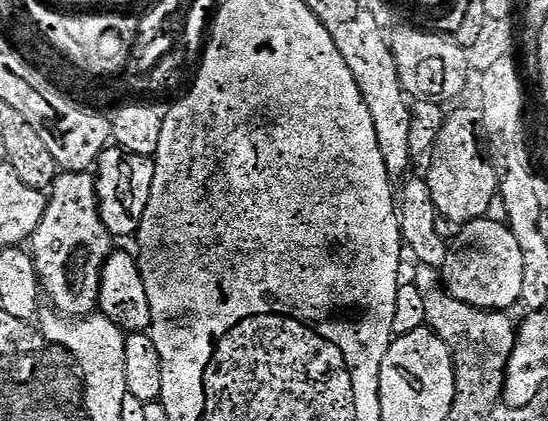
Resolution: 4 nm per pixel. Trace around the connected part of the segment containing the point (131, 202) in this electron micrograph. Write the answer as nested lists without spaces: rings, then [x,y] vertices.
[[[109,147],[102,151],[100,160],[94,166],[96,182],[96,202],[102,223],[113,238],[135,238],[150,203],[150,187],[154,187],[156,162],[153,158],[134,155],[119,147]]]

